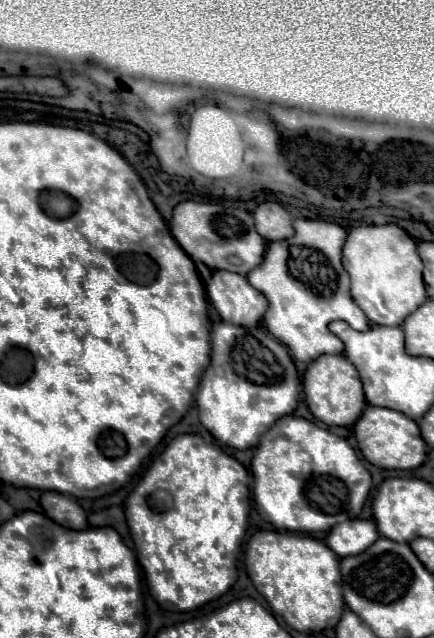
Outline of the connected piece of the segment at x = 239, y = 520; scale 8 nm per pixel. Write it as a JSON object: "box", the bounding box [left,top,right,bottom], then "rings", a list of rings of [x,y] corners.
{"box":[126,434,250,610],"rings":[[[180,434],[176,436],[170,444],[168,444],[164,452],[152,462],[152,466],[148,468],[144,480],[138,484],[138,488],[128,496],[126,500],[126,520],[130,526],[130,534],[136,546],[136,554],[138,554],[138,562],[144,568],[148,586],[150,586],[150,594],[158,604],[170,604],[182,610],[194,610],[210,600],[220,598],[234,582],[236,582],[236,555],[240,550],[244,532],[246,532],[246,520],[248,520],[248,508],[250,508],[250,474],[246,472],[246,468],[232,456],[228,456],[226,452],[222,452],[218,446],[214,444],[206,444],[202,440],[202,436],[196,434]]]}

